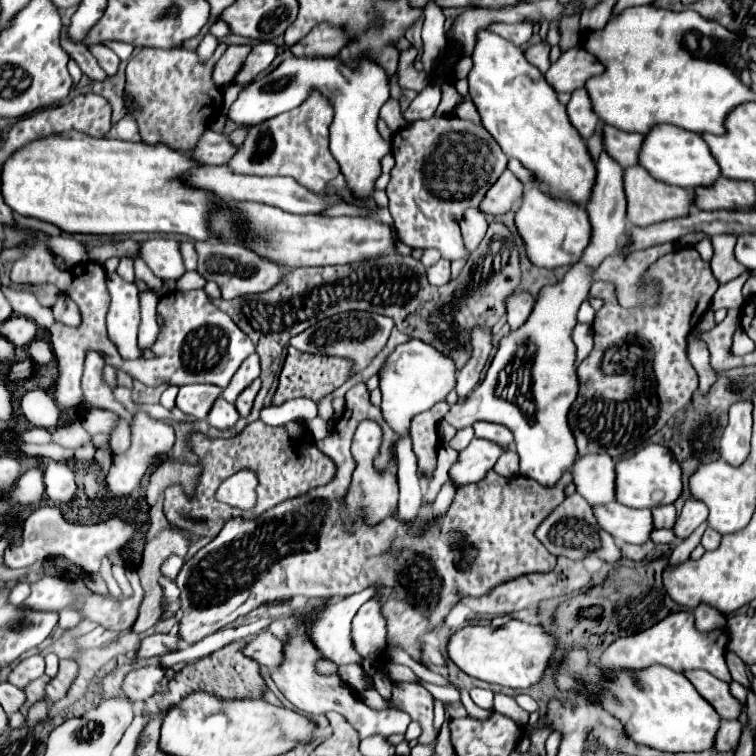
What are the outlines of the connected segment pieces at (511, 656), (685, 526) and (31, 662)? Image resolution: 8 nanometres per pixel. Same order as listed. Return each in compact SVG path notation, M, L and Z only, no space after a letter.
M510 620L508 624L496 630L490 626L466 626L458 630L448 642L448 656L468 676L498 686L526 690L542 680L556 648L556 636L544 630L542 626L526 624L522 620Z
M688 498L674 526L674 534L678 538L688 538L708 516L708 506L696 498Z
M40 654L28 656L24 660L20 660L12 672L8 674L8 682L14 684L16 688L26 688L28 682L40 678L44 674L44 658Z

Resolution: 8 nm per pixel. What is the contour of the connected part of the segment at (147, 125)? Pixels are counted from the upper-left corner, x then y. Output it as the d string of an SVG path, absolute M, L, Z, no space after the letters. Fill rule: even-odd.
M218 44L214 56L202 64L196 54L182 48L158 50L142 48L126 66L126 94L132 100L130 114L140 126L140 136L148 144L166 142L176 150L192 152L200 136L220 116L224 94L212 80L216 60L226 52L226 44Z

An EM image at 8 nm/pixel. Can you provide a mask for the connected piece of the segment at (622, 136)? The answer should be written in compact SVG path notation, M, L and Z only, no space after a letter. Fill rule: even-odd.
M604 126L604 148L624 168L640 166L642 144L644 144L644 136L640 136L640 134L624 132L614 126Z

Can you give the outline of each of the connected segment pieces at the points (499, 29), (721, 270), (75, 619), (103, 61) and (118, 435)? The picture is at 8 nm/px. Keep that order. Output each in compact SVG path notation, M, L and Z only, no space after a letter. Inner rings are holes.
M498 22L498 24L492 24L488 28L488 32L496 32L498 36L510 40L516 46L524 46L532 38L532 24L530 22L524 22L524 24L504 24L504 22Z
M728 234L712 236L712 244L714 244L714 258L712 258L710 264L712 264L714 276L720 284L726 284L726 282L734 280L734 278L738 278L740 274L744 274L748 270L734 256L736 236L728 236Z
M66 608L66 610L60 612L60 622L58 622L58 626L60 626L62 630L72 630L72 628L76 628L80 622L82 622L82 616L80 616L78 612L74 612L74 610L70 610L70 608Z
M92 44L92 48L88 48L88 50L92 50L92 56L96 56L96 60L98 60L100 66L106 70L108 76L116 74L120 60L118 60L118 56L116 56L110 48L106 48L106 46L102 46L102 44Z
M120 420L118 426L114 428L112 432L112 452L114 454L124 454L128 450L128 444L130 444L130 426L126 420Z

